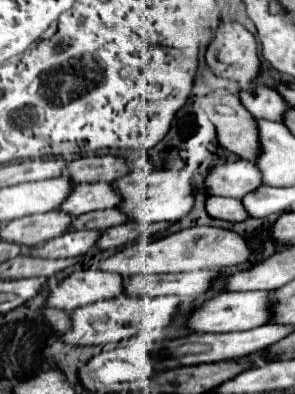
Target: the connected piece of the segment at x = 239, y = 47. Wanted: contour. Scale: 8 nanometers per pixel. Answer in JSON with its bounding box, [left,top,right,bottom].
[206,23,260,85]

